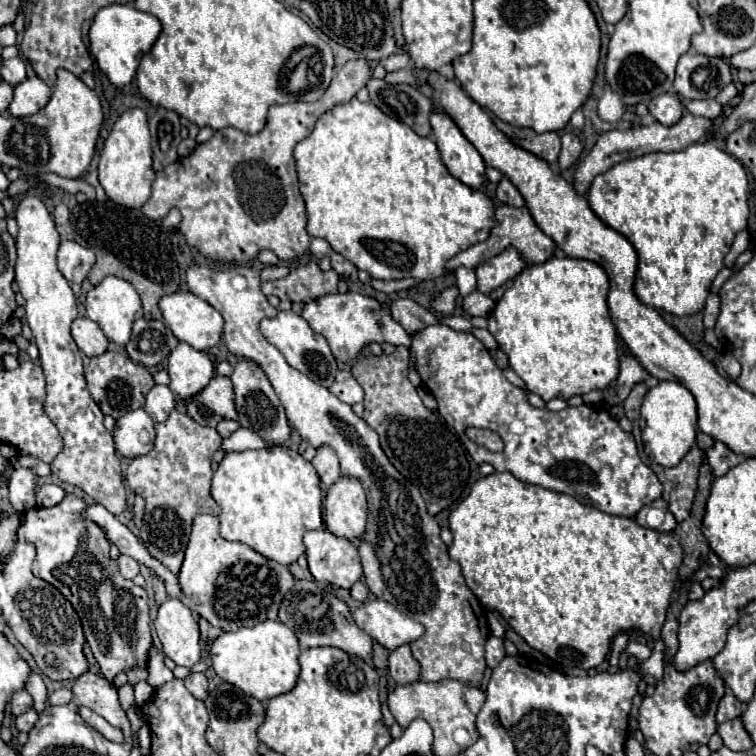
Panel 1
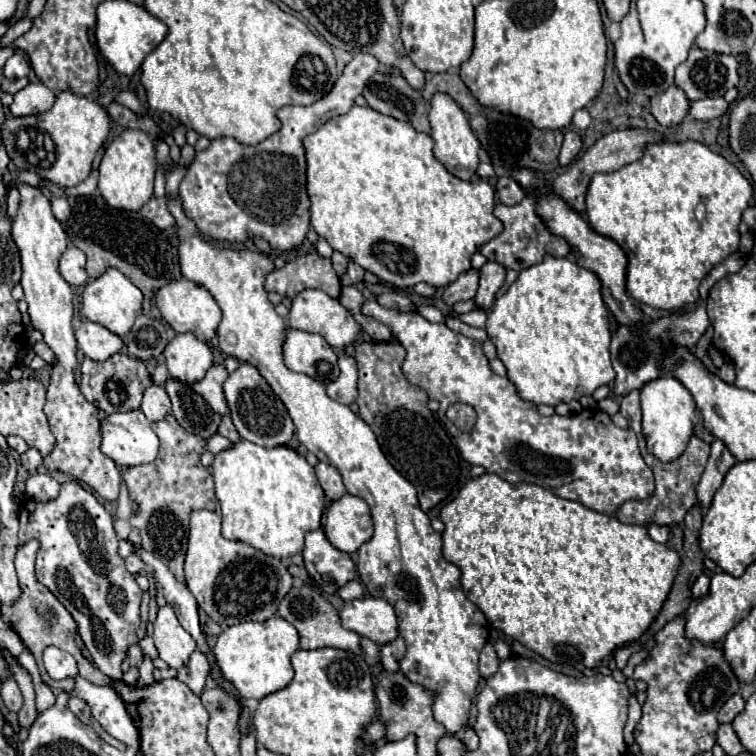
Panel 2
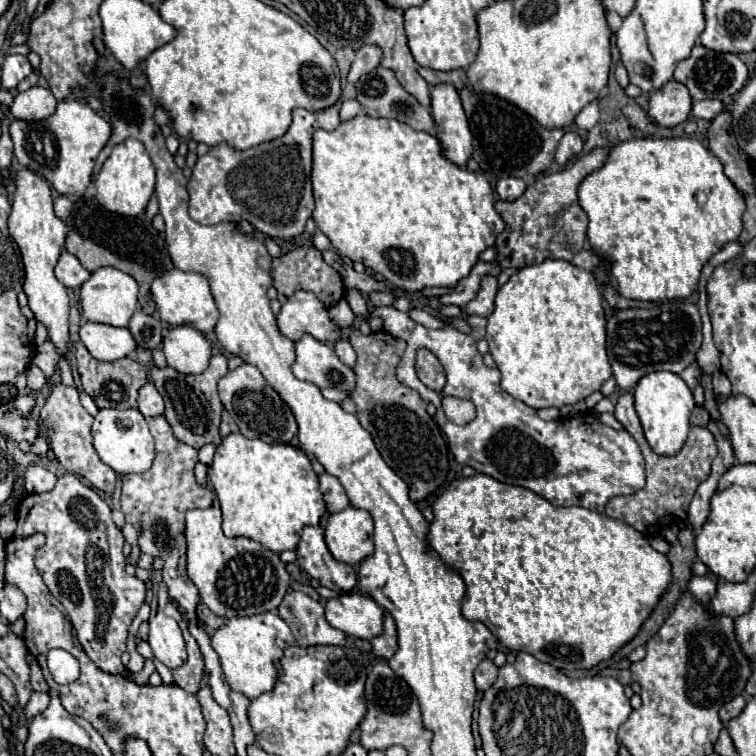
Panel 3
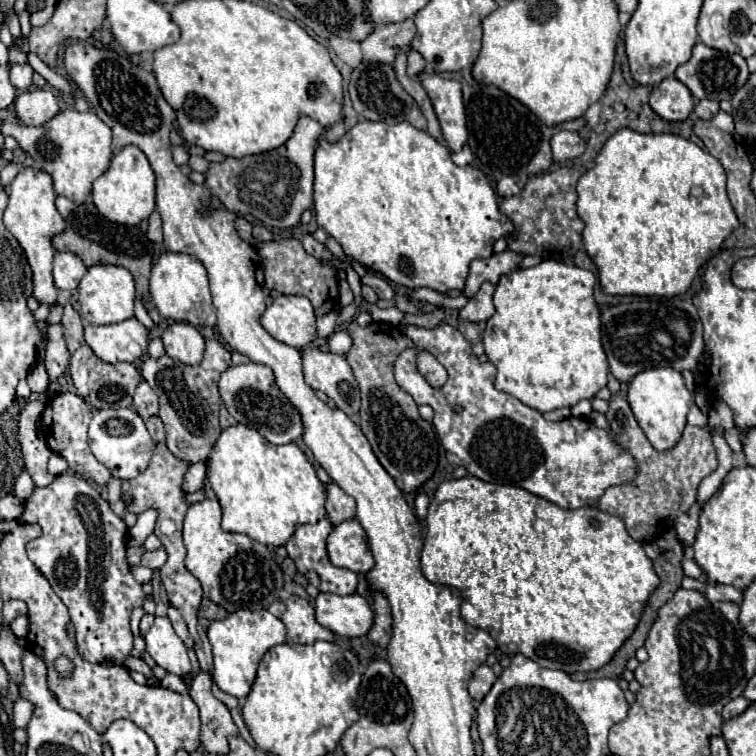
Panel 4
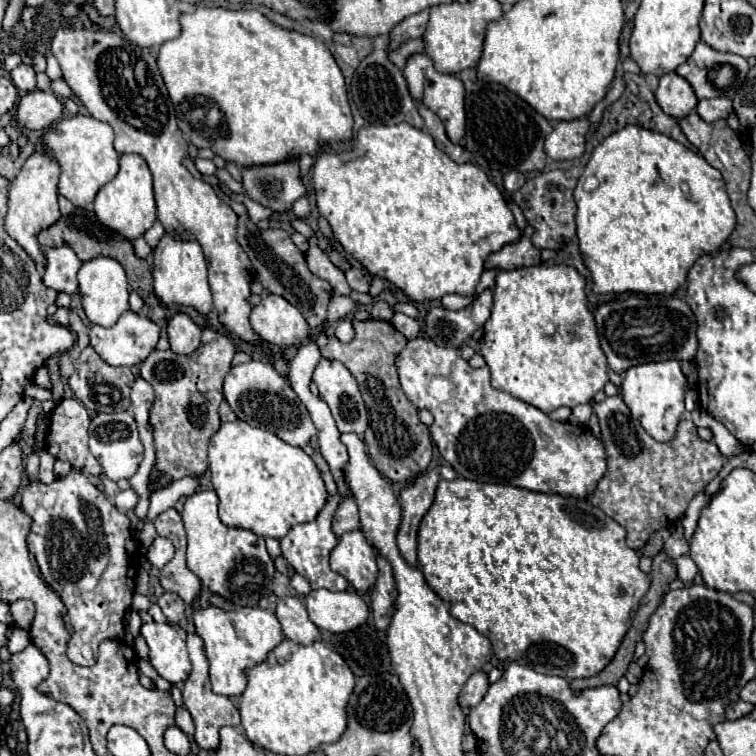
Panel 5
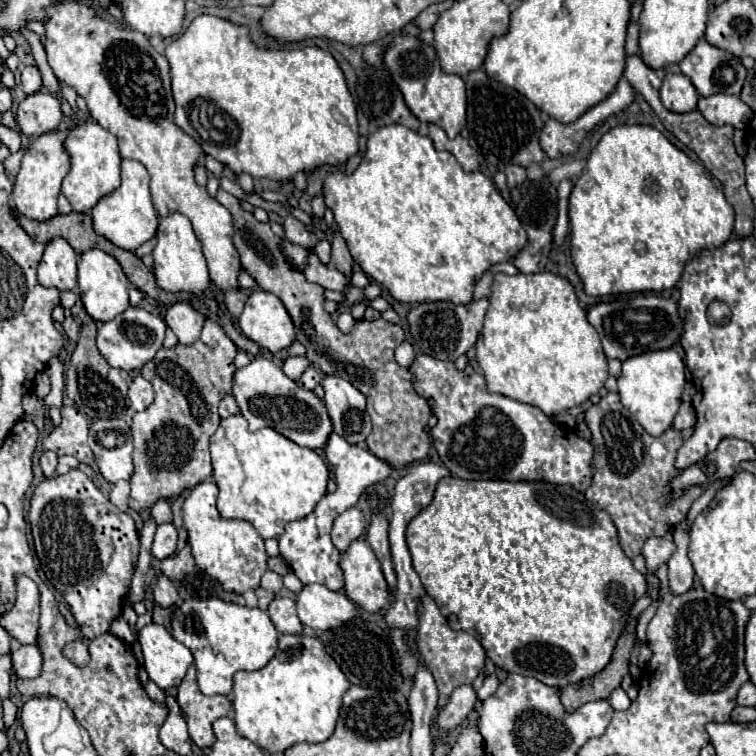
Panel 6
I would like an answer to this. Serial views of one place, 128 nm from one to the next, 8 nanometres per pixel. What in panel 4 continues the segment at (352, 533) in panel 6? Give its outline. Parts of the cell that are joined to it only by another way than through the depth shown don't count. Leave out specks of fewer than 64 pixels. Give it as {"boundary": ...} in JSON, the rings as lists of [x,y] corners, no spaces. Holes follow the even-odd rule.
{"boundary":[[[326,484],[326,492],[326,512],[334,526],[338,526],[344,520],[356,518],[356,502],[352,496],[348,496],[338,484]]]}

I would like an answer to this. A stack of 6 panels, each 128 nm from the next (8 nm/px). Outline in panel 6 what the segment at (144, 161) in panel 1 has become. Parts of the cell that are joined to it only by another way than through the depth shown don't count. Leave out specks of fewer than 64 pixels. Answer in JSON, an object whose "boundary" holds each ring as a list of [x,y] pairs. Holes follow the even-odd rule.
{"boundary":[[[122,160],[120,188],[116,188],[116,192],[112,192],[110,196],[104,196],[92,210],[94,232],[108,238],[118,248],[124,248],[130,252],[140,248],[144,242],[152,240],[156,234],[156,228],[158,228],[158,214],[156,214],[152,200],[150,200],[148,182],[150,182],[150,176],[140,162]]]}

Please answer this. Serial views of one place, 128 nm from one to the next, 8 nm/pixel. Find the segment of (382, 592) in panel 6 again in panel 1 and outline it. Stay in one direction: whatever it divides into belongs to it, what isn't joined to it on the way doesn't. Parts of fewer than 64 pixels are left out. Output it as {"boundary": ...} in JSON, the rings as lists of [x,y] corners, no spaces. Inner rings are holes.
{"boundary":[[[340,478],[326,494],[326,530],[344,540],[358,540],[366,528],[366,494],[356,478]]]}

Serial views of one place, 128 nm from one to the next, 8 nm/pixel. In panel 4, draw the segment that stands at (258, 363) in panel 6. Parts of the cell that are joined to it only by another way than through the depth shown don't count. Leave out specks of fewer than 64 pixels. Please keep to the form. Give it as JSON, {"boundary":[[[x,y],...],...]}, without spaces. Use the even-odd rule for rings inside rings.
{"boundary":[[[248,362],[242,366],[230,366],[222,374],[218,388],[228,412],[240,424],[256,428],[272,444],[288,444],[302,436],[304,432],[302,416],[298,408],[280,392],[280,388],[274,382],[274,372],[268,366],[254,364],[254,362]]]}

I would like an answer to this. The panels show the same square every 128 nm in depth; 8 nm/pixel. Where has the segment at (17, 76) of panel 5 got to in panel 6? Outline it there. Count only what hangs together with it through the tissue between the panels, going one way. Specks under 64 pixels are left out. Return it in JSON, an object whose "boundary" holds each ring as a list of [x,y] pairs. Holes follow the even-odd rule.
{"boundary":[[[26,66],[22,70],[22,88],[26,94],[36,94],[42,88],[42,78],[36,66]]]}

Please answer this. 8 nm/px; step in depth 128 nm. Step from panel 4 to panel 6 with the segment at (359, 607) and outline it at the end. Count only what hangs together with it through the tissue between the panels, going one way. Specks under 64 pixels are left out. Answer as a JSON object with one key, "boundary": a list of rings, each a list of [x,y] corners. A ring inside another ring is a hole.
{"boundary":[[[306,584],[296,596],[298,618],[314,630],[342,626],[356,616],[356,606],[342,592],[332,592],[322,584]]]}

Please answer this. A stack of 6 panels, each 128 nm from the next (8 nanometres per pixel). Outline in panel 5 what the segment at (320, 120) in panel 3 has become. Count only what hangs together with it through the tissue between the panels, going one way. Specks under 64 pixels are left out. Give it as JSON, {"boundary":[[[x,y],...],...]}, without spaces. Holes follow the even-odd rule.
{"boundary":[[[422,10],[422,12],[418,12],[418,14],[412,14],[412,16],[404,18],[404,20],[390,32],[392,42],[390,42],[388,48],[394,50],[394,48],[398,48],[398,44],[400,44],[402,40],[424,36],[426,26],[428,26],[428,16],[430,16],[430,10]],[[290,160],[274,166],[252,166],[242,170],[242,184],[246,194],[272,208],[274,212],[286,212],[292,204],[304,196],[306,188],[298,184],[298,162]]]}

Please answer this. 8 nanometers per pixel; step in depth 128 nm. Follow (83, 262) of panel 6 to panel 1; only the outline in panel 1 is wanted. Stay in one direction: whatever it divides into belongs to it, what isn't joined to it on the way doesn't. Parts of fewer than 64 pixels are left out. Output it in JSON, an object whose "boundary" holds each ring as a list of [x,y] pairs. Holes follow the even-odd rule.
{"boundary":[[[106,276],[100,284],[96,284],[88,294],[86,294],[86,318],[94,320],[104,334],[108,336],[110,342],[124,346],[130,340],[130,330],[136,314],[142,310],[140,296],[134,290],[134,286],[118,276]]]}

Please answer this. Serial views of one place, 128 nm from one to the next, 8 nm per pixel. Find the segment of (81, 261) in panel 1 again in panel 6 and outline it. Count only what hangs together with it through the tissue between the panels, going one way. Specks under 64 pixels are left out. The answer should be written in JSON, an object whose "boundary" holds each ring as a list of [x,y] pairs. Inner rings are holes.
{"boundary":[[[64,238],[46,244],[46,252],[38,266],[38,282],[58,290],[74,290],[76,286],[76,252]]]}

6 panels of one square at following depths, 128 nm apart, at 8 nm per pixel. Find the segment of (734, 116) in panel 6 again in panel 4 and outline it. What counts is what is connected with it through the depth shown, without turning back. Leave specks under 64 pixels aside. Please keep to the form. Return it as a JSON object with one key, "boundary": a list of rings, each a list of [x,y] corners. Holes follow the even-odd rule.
{"boundary":[[[700,100],[694,108],[694,114],[702,120],[710,120],[712,116],[716,116],[720,112],[720,106],[716,100]]]}

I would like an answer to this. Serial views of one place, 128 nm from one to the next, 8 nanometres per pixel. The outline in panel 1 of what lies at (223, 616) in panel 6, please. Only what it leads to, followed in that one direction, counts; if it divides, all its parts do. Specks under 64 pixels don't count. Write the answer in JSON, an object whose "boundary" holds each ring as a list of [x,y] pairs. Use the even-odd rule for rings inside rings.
{"boundary":[[[266,620],[252,628],[238,628],[236,632],[224,632],[214,640],[210,648],[214,672],[222,680],[240,688],[246,696],[252,696],[260,702],[266,702],[296,686],[300,674],[298,654],[300,646],[296,634],[278,620]]]}

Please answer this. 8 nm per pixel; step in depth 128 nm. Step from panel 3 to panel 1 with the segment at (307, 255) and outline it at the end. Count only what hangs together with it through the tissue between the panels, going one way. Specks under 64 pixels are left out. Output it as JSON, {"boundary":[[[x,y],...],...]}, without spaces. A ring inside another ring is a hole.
{"boundary":[[[316,262],[292,268],[286,278],[274,282],[262,282],[262,292],[266,296],[274,294],[280,300],[308,302],[324,294],[334,294],[338,288],[338,274],[334,270],[320,270]]]}

